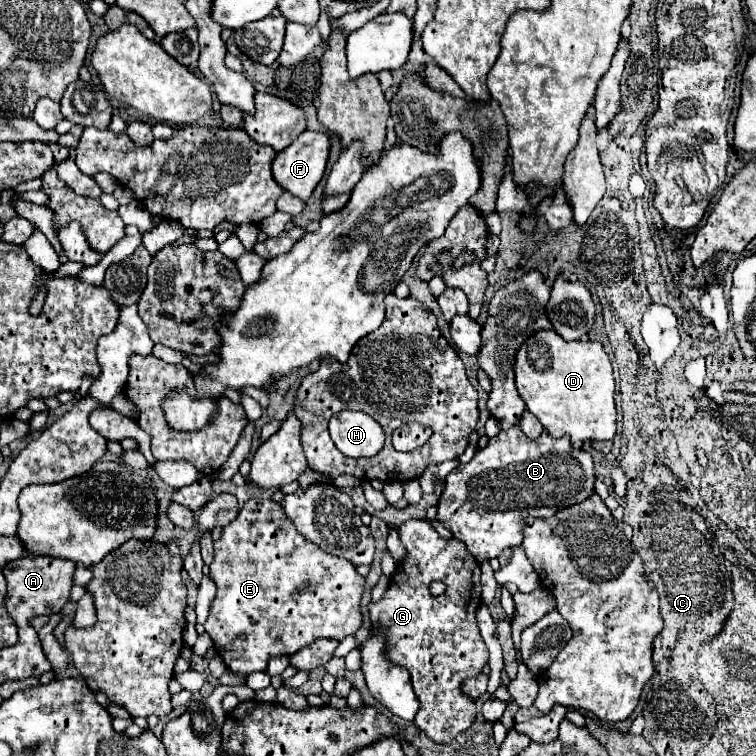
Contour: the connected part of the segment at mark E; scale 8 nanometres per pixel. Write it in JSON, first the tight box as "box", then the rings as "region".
{"box":[203,500,365,676],"region":[[[247,500],[237,520],[223,528],[221,538],[215,542],[215,560],[209,566],[209,578],[215,582],[217,594],[203,626],[227,668],[241,676],[265,670],[273,656],[291,656],[319,638],[341,642],[361,628],[359,600],[365,578],[357,574],[349,560],[323,552],[299,534],[291,518],[283,512],[283,506],[273,500]]]}

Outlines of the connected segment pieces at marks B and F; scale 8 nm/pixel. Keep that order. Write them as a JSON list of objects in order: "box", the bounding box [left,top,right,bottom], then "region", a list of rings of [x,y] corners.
[{"box":[437,426,595,562],"region":[[[513,426],[493,436],[469,464],[459,464],[445,478],[437,520],[467,544],[477,562],[483,562],[505,548],[521,546],[527,516],[549,518],[561,508],[579,504],[595,492],[593,482],[595,468],[587,452],[575,450],[567,438],[553,438],[547,432],[531,440],[519,426]]]},{"box":[271,130,329,202],"region":[[[305,130],[283,152],[277,152],[277,156],[275,156],[273,164],[271,164],[273,178],[283,190],[291,192],[293,196],[297,196],[297,198],[301,198],[305,202],[313,194],[315,186],[319,184],[319,180],[321,180],[321,176],[325,172],[327,154],[329,154],[329,136],[323,134],[323,132]]]}]

